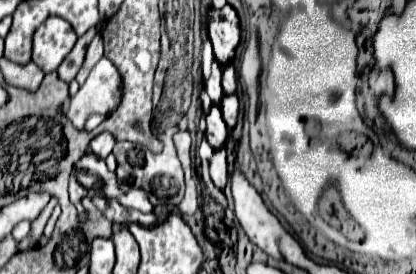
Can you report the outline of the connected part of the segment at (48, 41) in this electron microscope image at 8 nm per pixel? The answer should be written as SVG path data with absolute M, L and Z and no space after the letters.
M48 19L34 33L34 57L32 61L44 71L56 71L64 57L72 51L76 33L66 19Z

